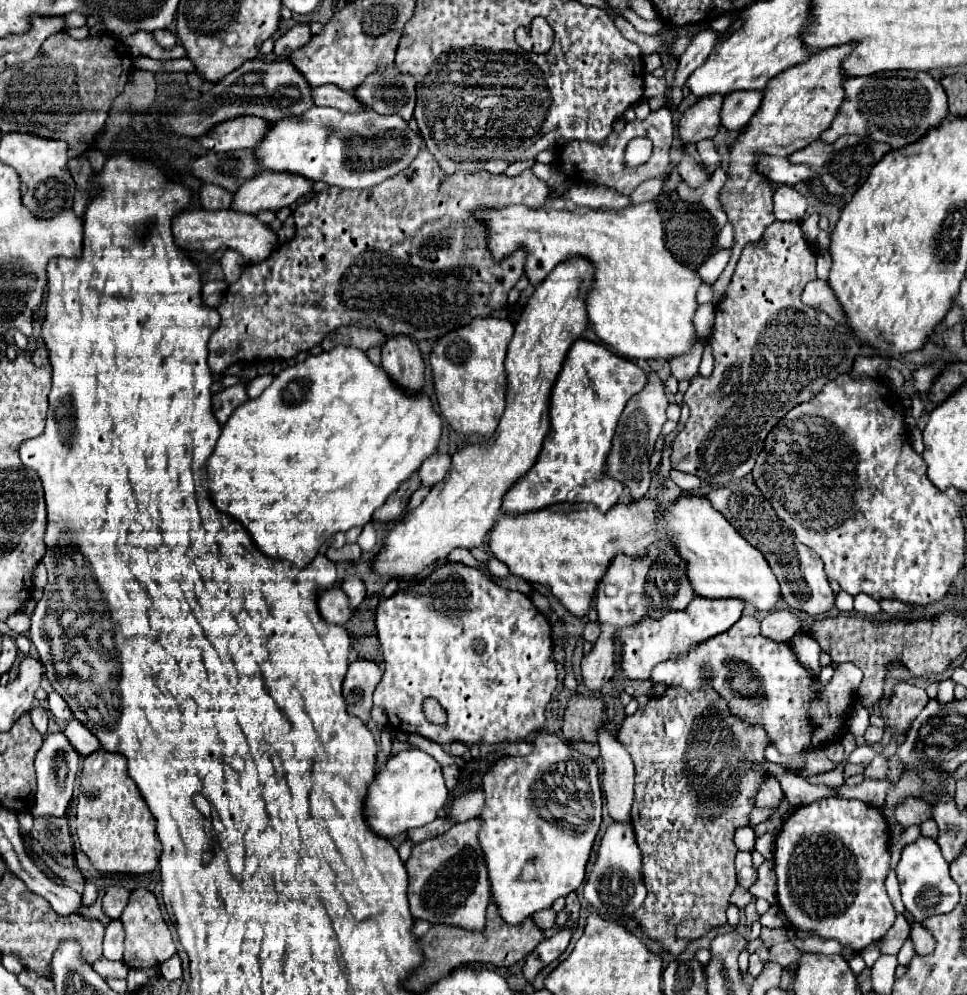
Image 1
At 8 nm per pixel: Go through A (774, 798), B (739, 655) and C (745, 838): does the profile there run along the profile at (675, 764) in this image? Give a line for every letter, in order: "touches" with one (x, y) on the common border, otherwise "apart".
A: touches (757, 789)
B: touches (724, 703)
C: touches (733, 839)

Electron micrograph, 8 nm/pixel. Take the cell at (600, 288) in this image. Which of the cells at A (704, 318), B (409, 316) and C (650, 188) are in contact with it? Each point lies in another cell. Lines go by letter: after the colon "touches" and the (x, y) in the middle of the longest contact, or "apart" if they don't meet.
A: touches (693, 322)
B: touches (506, 254)
C: touches (644, 202)

